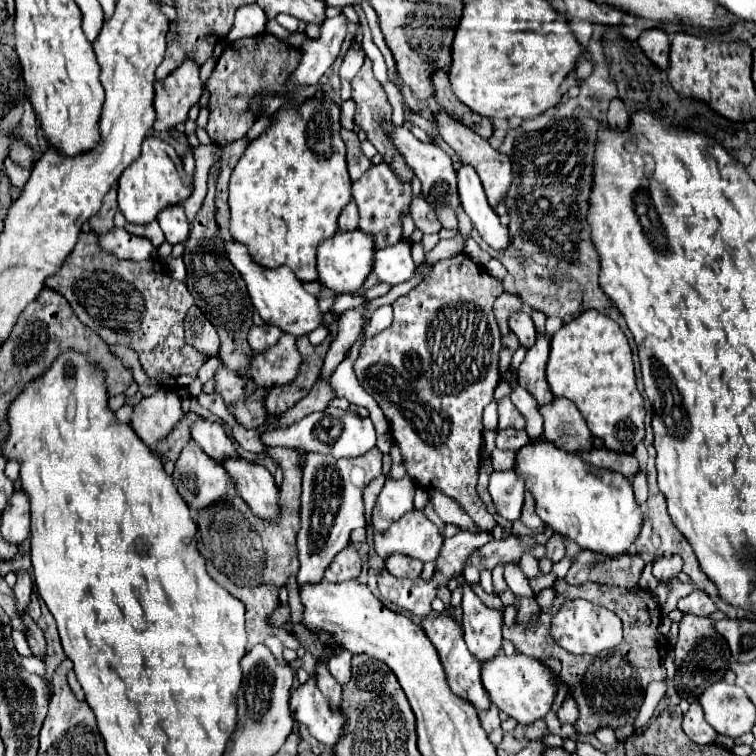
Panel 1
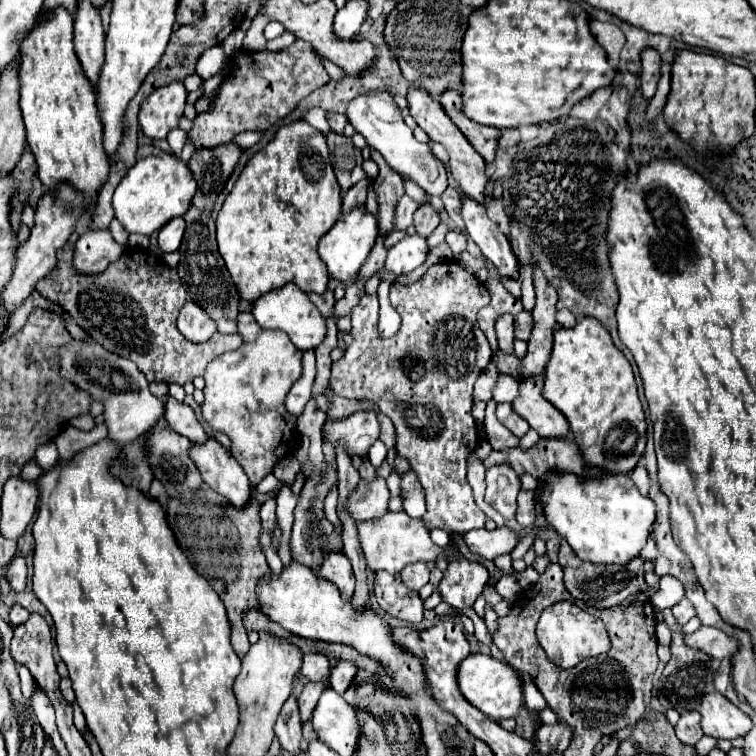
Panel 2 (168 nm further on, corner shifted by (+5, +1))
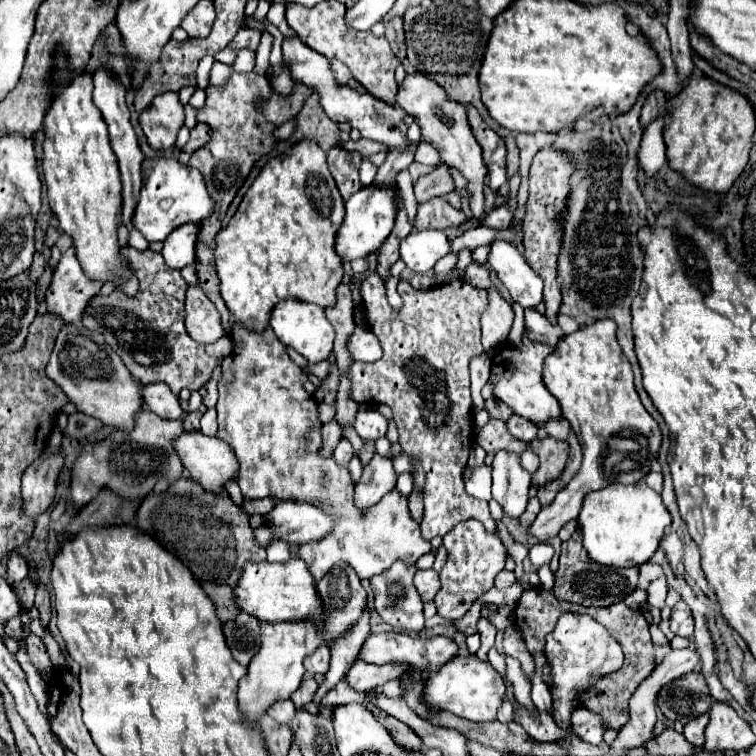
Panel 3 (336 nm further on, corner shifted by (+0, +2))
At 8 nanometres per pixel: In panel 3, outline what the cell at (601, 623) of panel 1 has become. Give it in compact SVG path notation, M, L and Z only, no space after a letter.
M562 613L560 615L556 627L546 635L544 653L552 667L554 719L560 729L568 729L568 725L570 725L570 715L578 707L576 693L590 687L602 675L620 669L622 659L624 659L620 643L606 631L606 627L602 627L590 615L580 615L580 613Z

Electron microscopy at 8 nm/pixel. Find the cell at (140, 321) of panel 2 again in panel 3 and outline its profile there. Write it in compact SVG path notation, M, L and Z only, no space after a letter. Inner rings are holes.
M122 247L120 253L128 259L132 275L136 275L140 281L140 289L134 297L128 297L120 287L108 297L100 293L90 299L82 315L84 327L102 333L110 349L122 357L124 365L142 385L162 381L174 395L178 395L184 387L190 391L200 389L212 377L212 371L220 359L232 353L230 335L224 335L210 345L194 343L184 327L184 295L188 285L180 271L166 267L162 255L150 249L138 251L134 247ZM130 255L138 257L132 257L130 261Z

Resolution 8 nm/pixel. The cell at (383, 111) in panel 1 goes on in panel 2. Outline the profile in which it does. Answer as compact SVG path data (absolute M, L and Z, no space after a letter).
M371 152L371 158L379 166L379 176L373 180L373 190L377 194L379 204L379 234L387 236L393 232L395 226L395 206L399 198L405 194L401 176L385 164L383 156L377 156L377 152Z

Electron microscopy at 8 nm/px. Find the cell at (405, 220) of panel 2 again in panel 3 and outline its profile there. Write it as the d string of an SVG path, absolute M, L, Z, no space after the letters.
M438 165L432 173L422 175L414 185L414 195L416 195L418 205L436 195L446 195L450 191L454 191L454 181L446 165Z

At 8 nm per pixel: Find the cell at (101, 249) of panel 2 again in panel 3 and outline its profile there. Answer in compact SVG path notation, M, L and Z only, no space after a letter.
M74 247L62 253L62 259L56 265L52 283L46 291L48 313L60 315L64 323L72 323L82 317L88 301L98 295L102 283L92 281L82 271Z

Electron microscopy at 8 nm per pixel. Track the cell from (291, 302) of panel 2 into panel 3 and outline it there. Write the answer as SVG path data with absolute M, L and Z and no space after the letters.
M286 299L286 303L278 303L278 307L274 307L274 311L270 313L270 327L284 345L304 355L308 363L324 361L332 353L334 329L326 319L324 309L318 307L316 303L298 303L296 299Z

